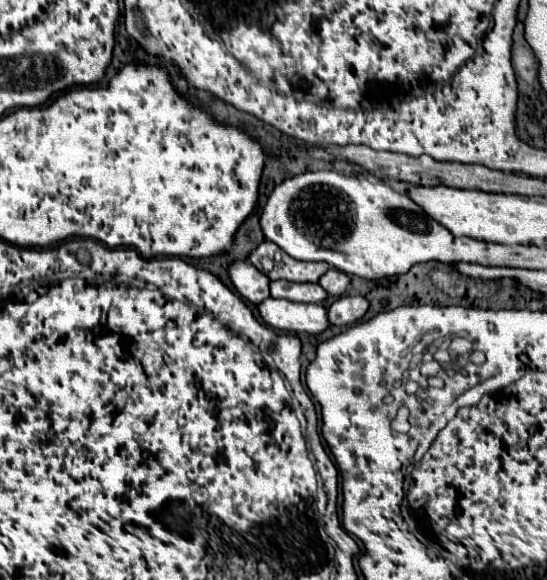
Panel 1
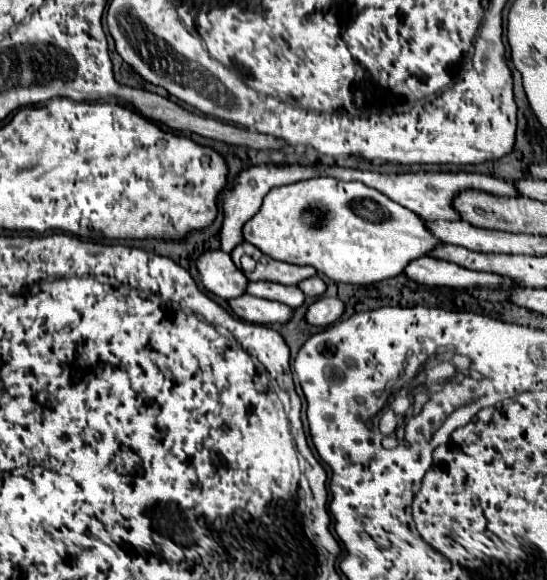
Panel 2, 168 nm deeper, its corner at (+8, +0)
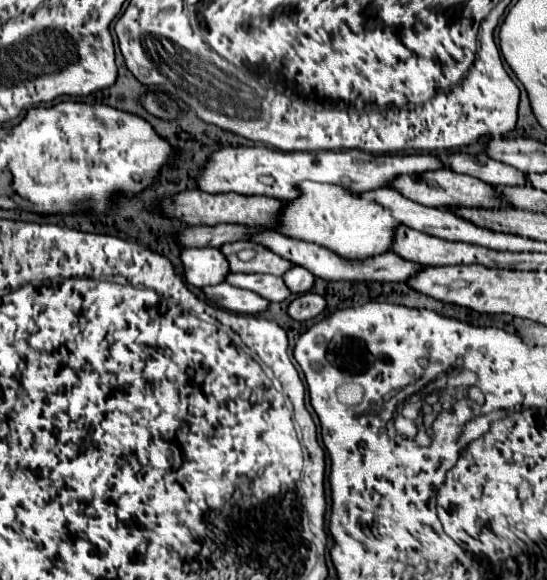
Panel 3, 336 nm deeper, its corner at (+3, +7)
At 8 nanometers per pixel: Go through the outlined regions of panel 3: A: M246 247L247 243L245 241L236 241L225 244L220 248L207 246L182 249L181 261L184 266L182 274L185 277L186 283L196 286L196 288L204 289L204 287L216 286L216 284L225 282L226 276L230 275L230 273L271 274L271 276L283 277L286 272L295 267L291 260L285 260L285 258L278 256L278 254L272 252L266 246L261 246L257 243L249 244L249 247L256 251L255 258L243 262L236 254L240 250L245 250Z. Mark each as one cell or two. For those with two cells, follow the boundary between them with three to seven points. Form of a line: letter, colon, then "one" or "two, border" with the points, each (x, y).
A: two, border (218, 249), (228, 260), (231, 272)

